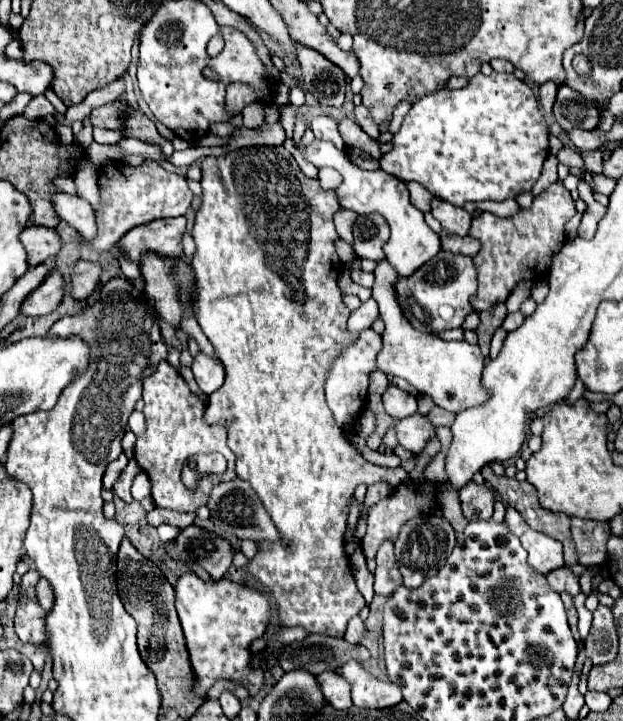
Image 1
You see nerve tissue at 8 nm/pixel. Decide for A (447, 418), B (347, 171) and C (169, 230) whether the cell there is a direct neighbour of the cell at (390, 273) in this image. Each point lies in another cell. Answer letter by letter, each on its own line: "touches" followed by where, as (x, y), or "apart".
A: touches (446, 410)
B: touches (392, 267)
C: apart

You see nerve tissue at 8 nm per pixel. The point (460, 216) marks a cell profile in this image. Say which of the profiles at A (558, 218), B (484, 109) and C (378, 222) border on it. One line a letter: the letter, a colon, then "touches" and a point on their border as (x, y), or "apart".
A: touches (471, 225)
B: touches (448, 201)
C: apart

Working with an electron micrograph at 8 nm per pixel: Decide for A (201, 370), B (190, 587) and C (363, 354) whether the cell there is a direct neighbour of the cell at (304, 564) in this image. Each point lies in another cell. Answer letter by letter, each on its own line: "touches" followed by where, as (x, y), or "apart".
A: touches (223, 381)
B: touches (266, 592)
C: touches (325, 379)

